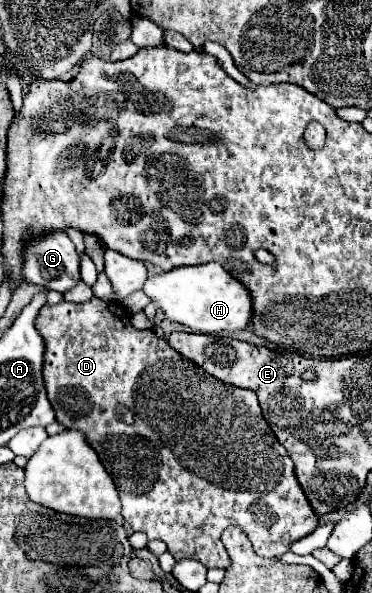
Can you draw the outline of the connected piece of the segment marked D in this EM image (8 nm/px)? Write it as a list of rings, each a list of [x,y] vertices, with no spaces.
[[[92,297],[86,303],[68,303],[68,301],[60,301],[52,307],[44,305],[36,317],[36,329],[40,331],[40,335],[46,341],[46,355],[44,355],[44,383],[48,389],[48,399],[56,411],[56,421],[62,423],[66,429],[80,429],[82,433],[86,433],[90,445],[96,449],[96,453],[100,455],[106,471],[110,473],[110,477],[114,479],[114,485],[120,493],[120,501],[122,501],[122,517],[124,521],[134,529],[134,531],[144,531],[148,539],[160,539],[168,545],[168,551],[176,557],[176,561],[182,559],[194,559],[200,561],[204,567],[220,567],[226,569],[230,567],[230,559],[228,559],[228,551],[220,539],[222,531],[230,525],[238,525],[242,527],[242,531],[248,535],[256,555],[260,557],[280,557],[284,555],[290,545],[306,535],[310,535],[318,525],[318,515],[312,511],[312,505],[308,503],[296,473],[294,473],[294,463],[288,457],[286,449],[278,443],[274,431],[270,429],[270,425],[266,423],[266,419],[262,417],[260,405],[258,405],[258,397],[254,391],[250,389],[240,389],[234,385],[226,385],[222,381],[218,381],[216,377],[212,377],[210,373],[206,373],[202,367],[198,367],[196,363],[192,363],[190,359],[182,357],[178,351],[174,351],[166,339],[160,339],[154,335],[152,329],[140,331],[134,329],[130,325],[130,313],[120,305],[120,303],[106,303],[98,297]]]

